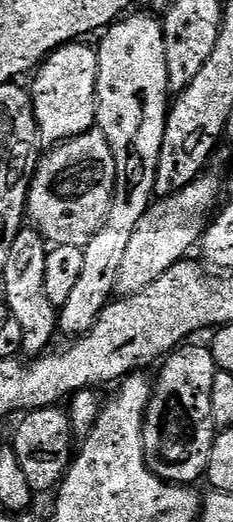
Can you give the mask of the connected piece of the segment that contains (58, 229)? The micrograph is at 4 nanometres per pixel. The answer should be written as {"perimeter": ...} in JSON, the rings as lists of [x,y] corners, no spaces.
{"perimeter":[[[96,126],[89,132],[51,147],[47,152],[50,153],[47,156],[45,153],[39,159],[38,169],[30,180],[30,193],[26,195],[26,215],[34,231],[40,233],[51,245],[83,249],[88,242],[92,242],[96,230],[100,230],[110,209],[116,182],[116,158],[112,158],[108,138],[104,138],[104,134]]]}

